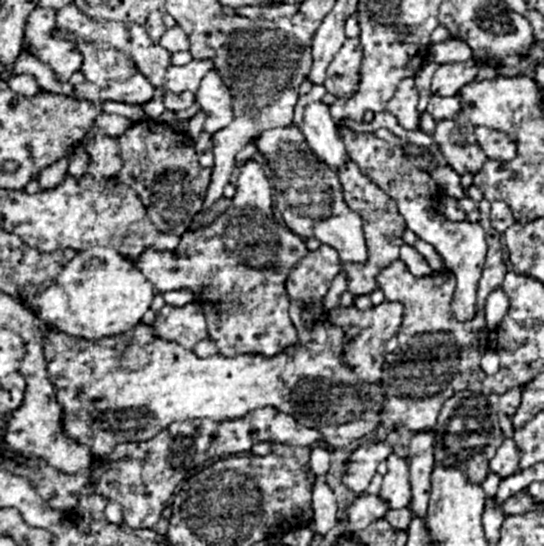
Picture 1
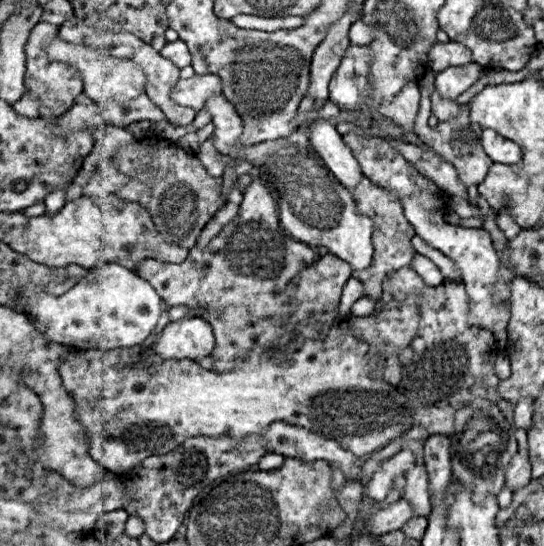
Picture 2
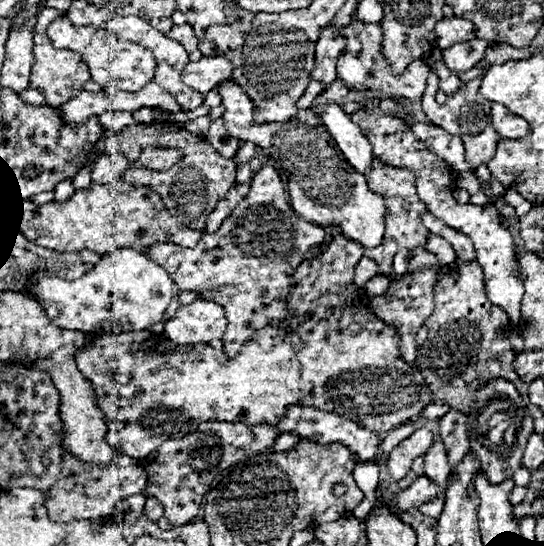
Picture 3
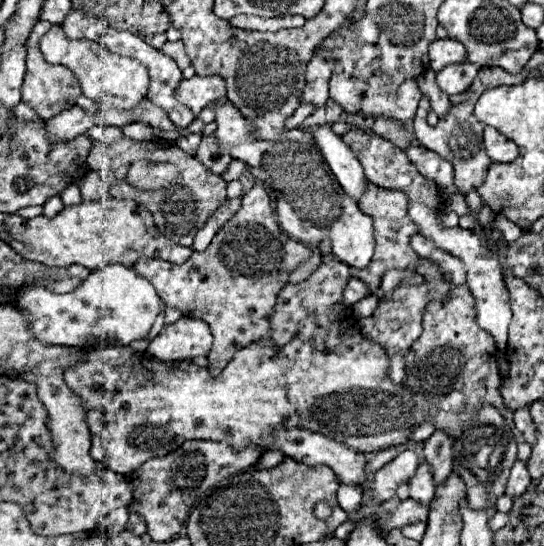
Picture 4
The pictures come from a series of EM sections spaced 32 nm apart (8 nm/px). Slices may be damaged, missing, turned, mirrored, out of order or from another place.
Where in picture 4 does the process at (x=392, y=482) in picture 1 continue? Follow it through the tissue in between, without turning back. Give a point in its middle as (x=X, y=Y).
(x=423, y=487)

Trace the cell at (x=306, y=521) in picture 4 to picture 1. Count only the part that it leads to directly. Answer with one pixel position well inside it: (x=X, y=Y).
(x=224, y=510)

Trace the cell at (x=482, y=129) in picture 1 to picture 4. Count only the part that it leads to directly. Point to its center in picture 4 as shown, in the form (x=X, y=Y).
(x=501, y=149)

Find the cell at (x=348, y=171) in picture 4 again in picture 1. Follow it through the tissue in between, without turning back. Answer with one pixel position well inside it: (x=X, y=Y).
(x=318, y=129)

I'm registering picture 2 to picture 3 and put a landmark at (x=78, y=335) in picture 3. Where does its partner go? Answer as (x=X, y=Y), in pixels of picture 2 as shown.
(x=64, y=349)

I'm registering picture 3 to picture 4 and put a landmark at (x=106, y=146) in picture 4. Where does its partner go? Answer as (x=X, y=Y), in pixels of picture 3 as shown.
(x=115, y=131)

